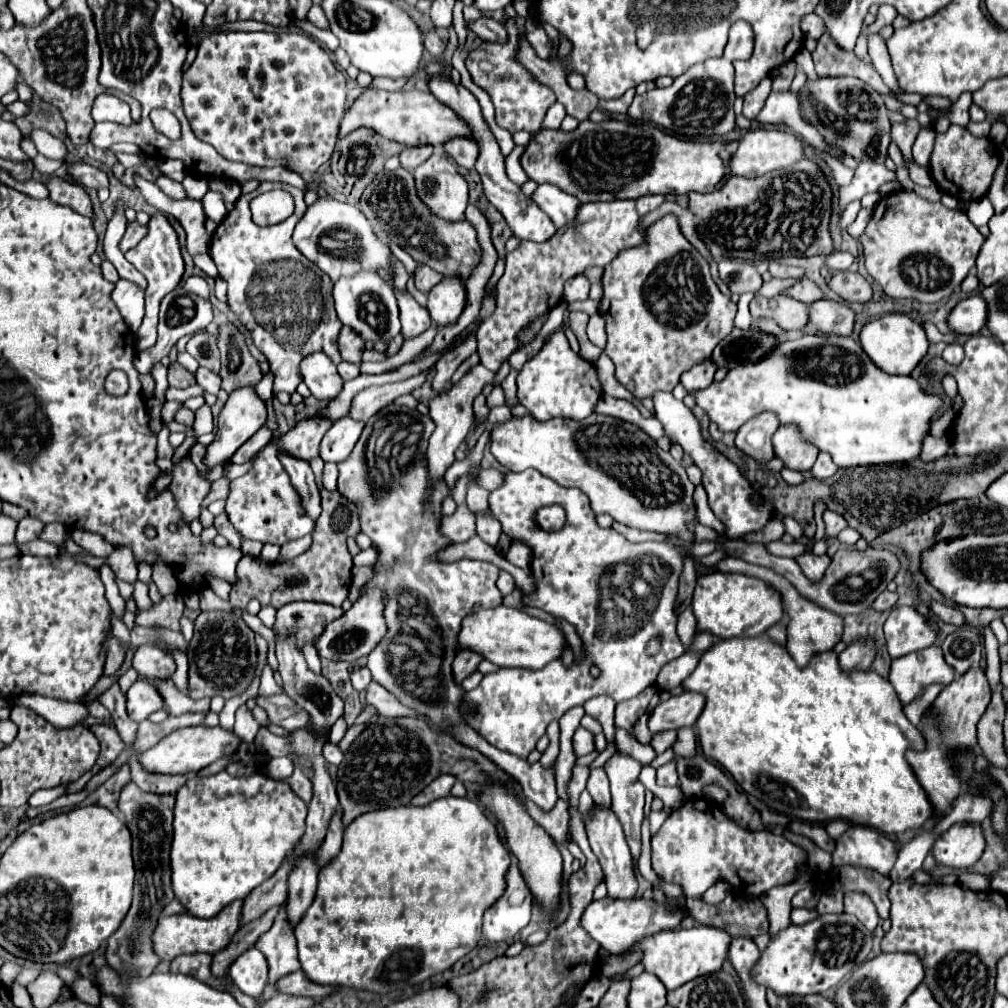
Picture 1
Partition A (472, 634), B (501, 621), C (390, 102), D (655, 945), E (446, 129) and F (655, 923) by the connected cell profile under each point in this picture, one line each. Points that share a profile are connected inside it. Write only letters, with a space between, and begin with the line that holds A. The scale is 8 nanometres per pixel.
A B
C E
D
F

